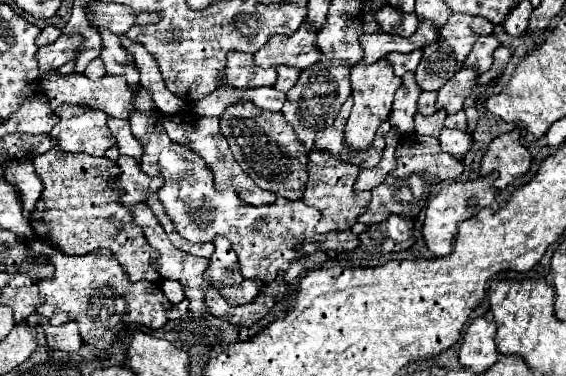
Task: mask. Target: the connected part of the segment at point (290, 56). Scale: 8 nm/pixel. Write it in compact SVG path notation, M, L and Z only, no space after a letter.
M303 22L301 28L289 38L271 36L267 44L255 52L255 64L259 68L269 68L269 66L277 68L285 64L285 66L295 66L303 70L315 64L317 56L321 56L313 48L315 38L317 38L317 32L309 32L309 28L305 28L305 22Z

